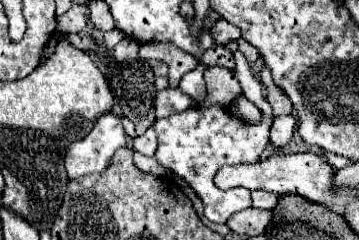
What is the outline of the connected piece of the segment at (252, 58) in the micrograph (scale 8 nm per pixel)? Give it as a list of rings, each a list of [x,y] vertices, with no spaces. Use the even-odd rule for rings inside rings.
[[[239,39],[239,41],[237,41],[237,45],[239,45],[239,51],[247,57],[247,61],[249,61],[249,63],[255,63],[255,61],[259,59],[259,51],[257,51],[253,45],[249,45],[245,39]]]

